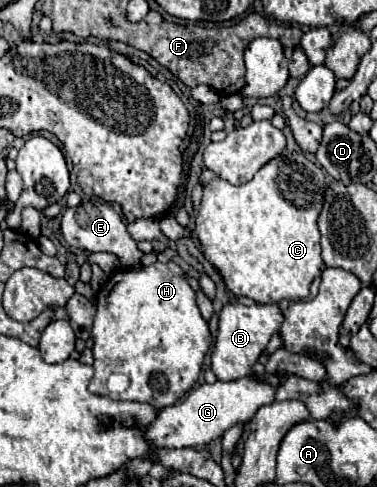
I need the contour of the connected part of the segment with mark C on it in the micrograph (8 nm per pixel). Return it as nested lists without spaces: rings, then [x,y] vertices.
[[[284,151],[280,157],[268,161],[256,175],[252,181],[248,181],[246,185],[240,185],[240,187],[234,187],[230,185],[228,181],[216,177],[212,179],[206,187],[204,187],[204,195],[202,195],[202,203],[200,203],[200,209],[196,213],[196,237],[200,241],[200,247],[202,247],[202,253],[204,257],[220,271],[226,287],[236,295],[236,297],[250,297],[254,299],[256,303],[278,303],[282,299],[290,299],[290,301],[298,301],[298,299],[306,299],[310,295],[310,285],[312,281],[322,273],[322,257],[320,257],[320,231],[318,231],[318,215],[322,211],[322,203],[324,203],[324,171],[322,167],[318,167],[316,163],[312,163],[306,155],[298,153],[298,151]]]

